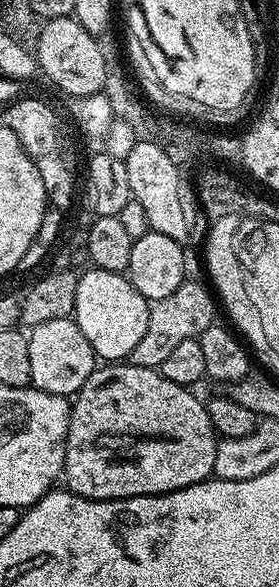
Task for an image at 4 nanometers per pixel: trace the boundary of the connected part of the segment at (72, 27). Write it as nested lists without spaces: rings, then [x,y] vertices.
[[[74,18],[46,19],[38,27],[35,38],[35,60],[38,73],[44,74],[68,99],[93,96],[95,93],[104,93],[106,74],[109,62],[99,47],[100,39],[94,34],[85,32],[81,24]]]

